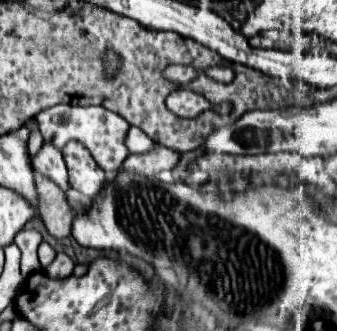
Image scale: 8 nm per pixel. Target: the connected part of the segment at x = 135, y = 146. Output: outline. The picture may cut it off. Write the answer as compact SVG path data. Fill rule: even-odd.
M130 128L128 136L126 136L126 146L132 154L146 154L150 150L154 150L154 142L140 130L140 128Z

